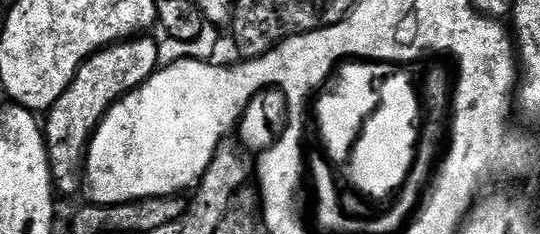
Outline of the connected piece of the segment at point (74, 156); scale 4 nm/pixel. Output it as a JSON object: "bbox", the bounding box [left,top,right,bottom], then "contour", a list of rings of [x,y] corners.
{"bbox":[43,37,161,196],"contour":[[[133,37],[127,41],[114,43],[110,47],[104,47],[96,54],[91,55],[78,69],[78,73],[72,78],[71,85],[64,90],[62,97],[58,97],[55,105],[48,108],[46,112],[48,123],[46,119],[43,124],[44,141],[48,145],[48,160],[52,170],[52,181],[55,190],[61,196],[72,195],[79,187],[81,190],[82,172],[86,167],[86,152],[92,133],[96,130],[100,120],[104,118],[104,114],[106,114],[109,107],[116,100],[123,99],[135,87],[144,84],[152,76],[153,71],[157,70],[158,64],[161,62],[161,60],[159,61],[160,47],[154,40],[148,38],[152,37]]]}

